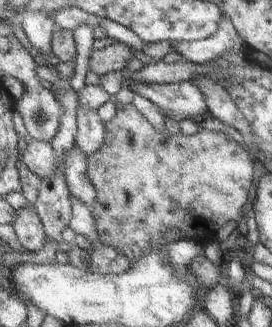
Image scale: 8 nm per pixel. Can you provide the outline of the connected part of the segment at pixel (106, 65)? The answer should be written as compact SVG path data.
M114 42L106 49L92 50L89 55L88 69L96 75L106 75L127 68L127 63L134 58L130 47L122 42Z

